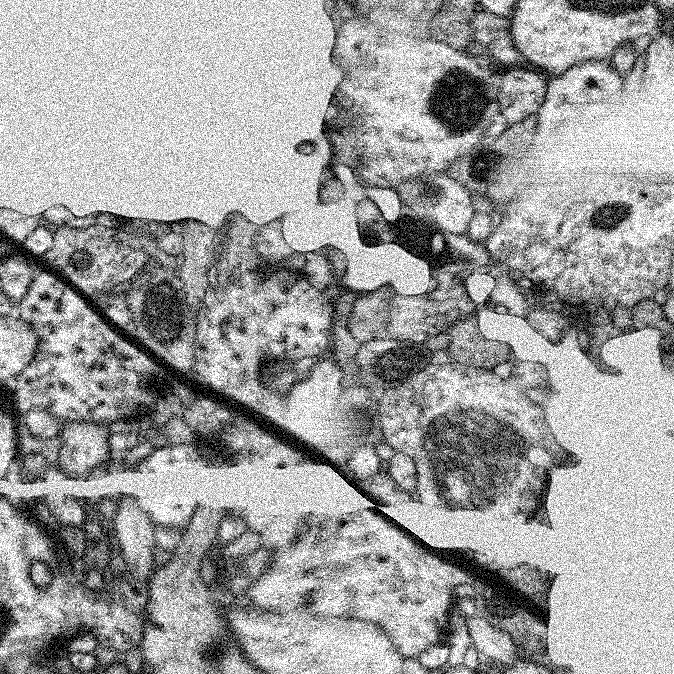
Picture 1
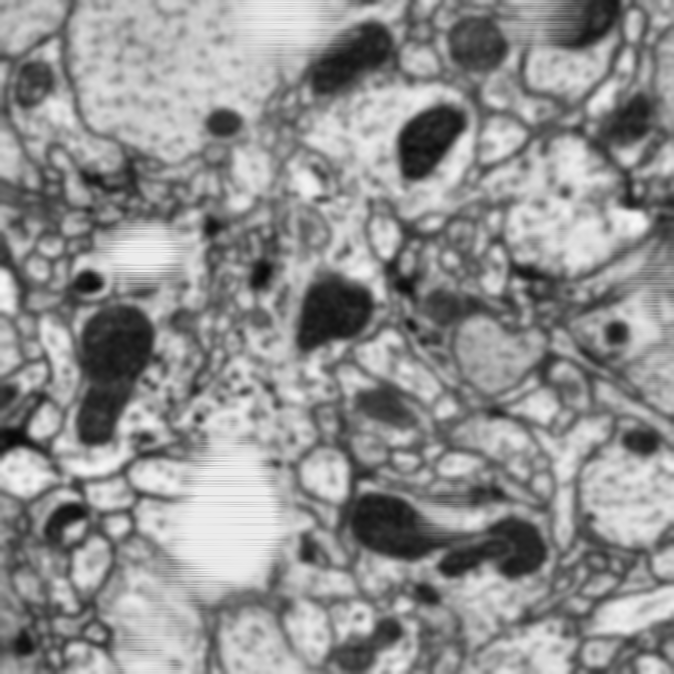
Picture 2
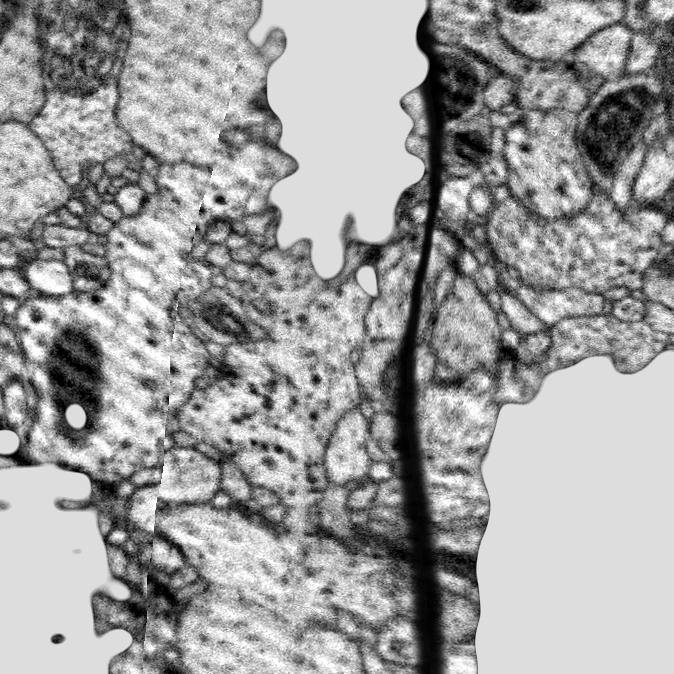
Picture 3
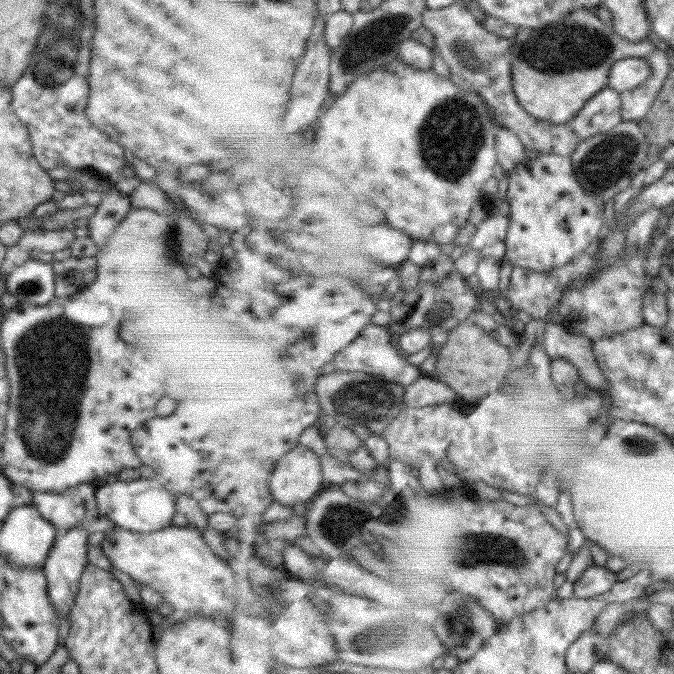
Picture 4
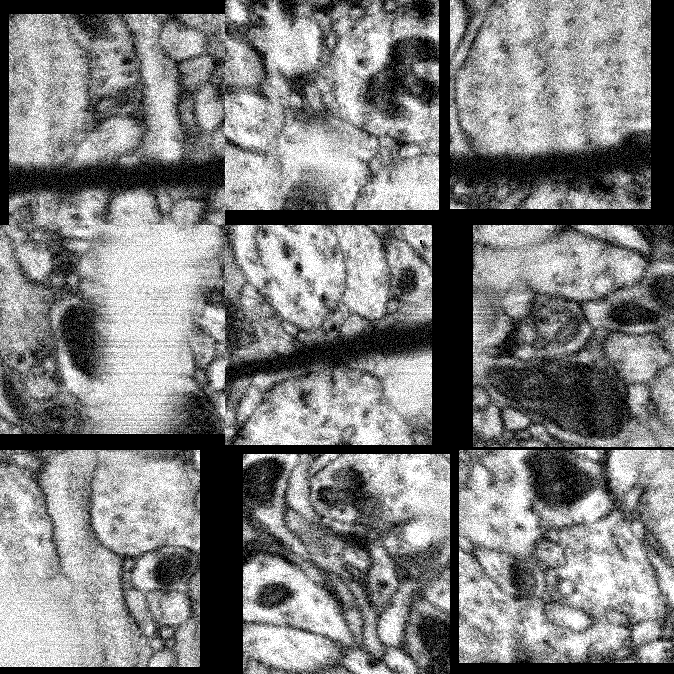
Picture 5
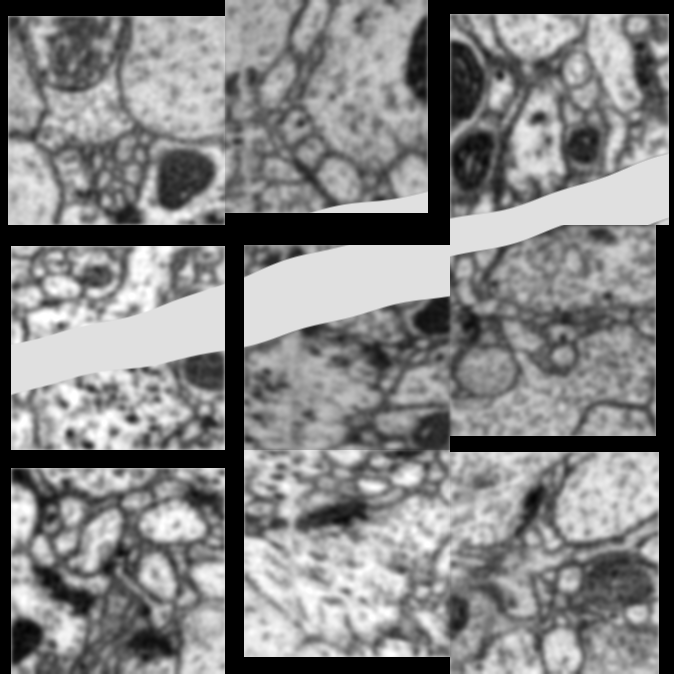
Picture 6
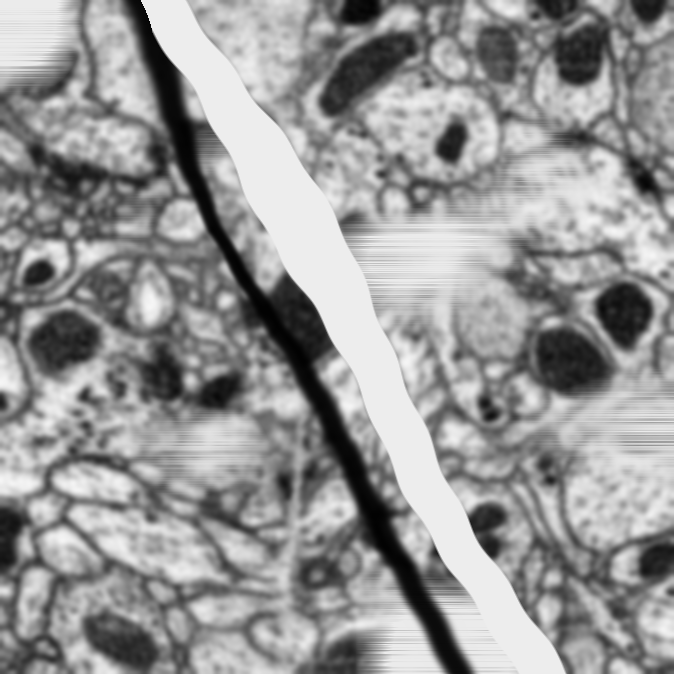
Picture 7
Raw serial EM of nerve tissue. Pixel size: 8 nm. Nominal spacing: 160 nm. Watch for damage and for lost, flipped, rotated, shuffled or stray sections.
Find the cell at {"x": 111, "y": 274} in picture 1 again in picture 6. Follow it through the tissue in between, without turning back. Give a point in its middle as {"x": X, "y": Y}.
{"x": 102, "y": 276}

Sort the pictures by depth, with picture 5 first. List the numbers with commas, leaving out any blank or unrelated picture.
5, 7, 2, 4, 3, 6, 1

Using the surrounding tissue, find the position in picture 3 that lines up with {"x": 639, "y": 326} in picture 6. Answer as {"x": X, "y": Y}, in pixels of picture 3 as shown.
{"x": 624, "y": 317}

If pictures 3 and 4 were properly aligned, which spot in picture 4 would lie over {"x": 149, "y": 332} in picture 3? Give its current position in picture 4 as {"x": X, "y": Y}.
{"x": 124, "y": 328}

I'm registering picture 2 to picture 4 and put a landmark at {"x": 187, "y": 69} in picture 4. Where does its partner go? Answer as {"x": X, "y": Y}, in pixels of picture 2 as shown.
{"x": 172, "y": 52}

